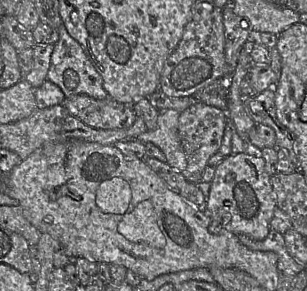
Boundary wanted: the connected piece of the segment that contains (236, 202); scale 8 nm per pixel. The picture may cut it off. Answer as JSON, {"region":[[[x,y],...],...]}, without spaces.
{"region":[[[238,153],[228,155],[218,164],[203,213],[211,219],[211,233],[218,233],[226,227],[235,235],[244,234],[254,240],[263,240],[269,233],[270,220],[276,207],[264,159],[261,156]]]}

